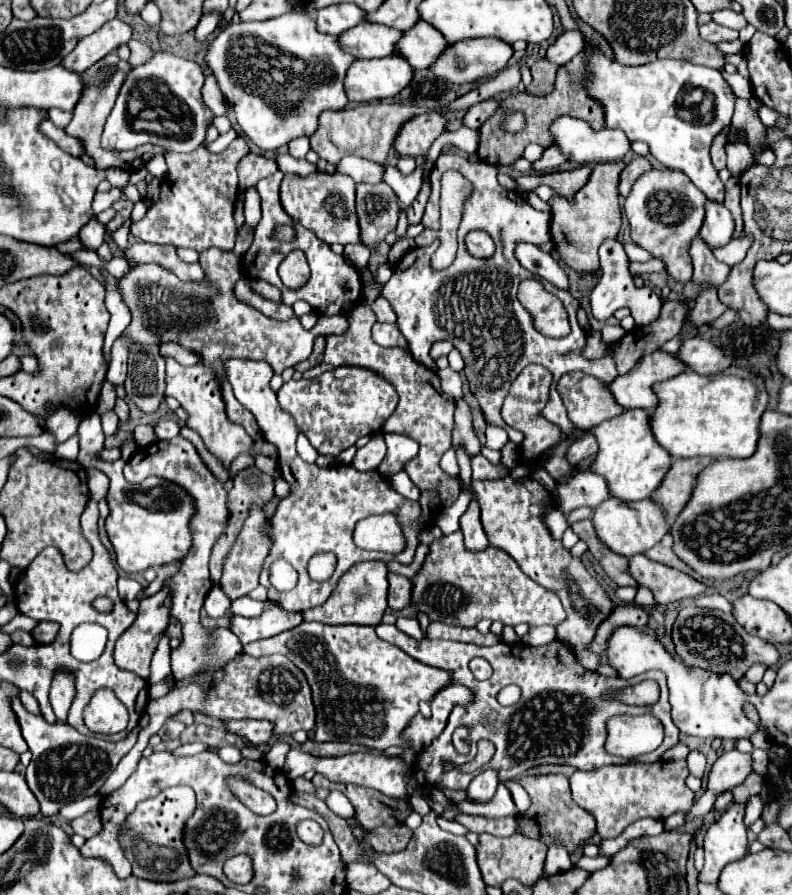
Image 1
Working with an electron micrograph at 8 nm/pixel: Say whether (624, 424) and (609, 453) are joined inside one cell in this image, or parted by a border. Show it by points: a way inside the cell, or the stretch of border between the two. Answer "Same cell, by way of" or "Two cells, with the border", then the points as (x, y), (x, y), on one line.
Same cell, by way of (624, 441)

